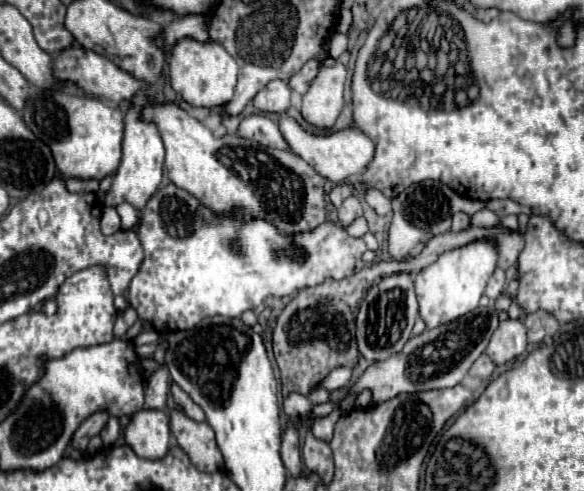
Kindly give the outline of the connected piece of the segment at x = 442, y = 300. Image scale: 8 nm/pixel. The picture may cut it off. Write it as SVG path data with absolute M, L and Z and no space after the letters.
M481 238L469 242L461 248L443 252L433 264L415 274L415 292L419 300L419 316L425 320L427 328L435 328L439 324L447 324L473 308L479 306L479 300L485 292L487 280L497 268L497 240Z

